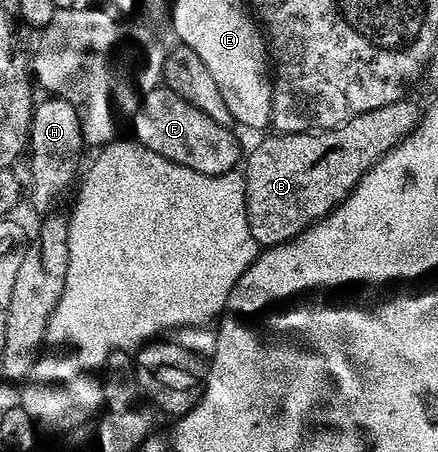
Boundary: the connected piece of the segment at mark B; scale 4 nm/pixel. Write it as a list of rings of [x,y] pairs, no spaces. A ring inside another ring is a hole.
[[[412,99],[395,101],[386,107],[354,115],[354,119],[333,129],[322,129],[315,133],[273,132],[272,137],[258,142],[249,153],[247,150],[242,165],[246,187],[246,223],[250,223],[250,235],[254,235],[257,246],[281,245],[338,207],[338,203],[346,200],[362,175],[366,175],[366,171],[378,159],[382,159],[386,151],[393,149],[401,139],[414,131],[421,112],[421,106],[416,106]]]

